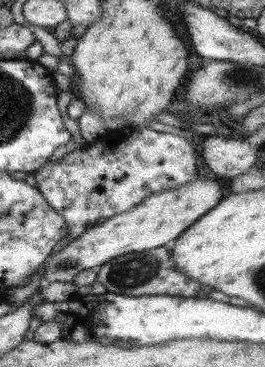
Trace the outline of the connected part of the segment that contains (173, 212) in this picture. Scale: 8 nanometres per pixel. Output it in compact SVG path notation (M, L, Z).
M200 177L173 190L151 194L129 211L108 217L101 224L87 229L61 251L47 257L39 267L44 268L43 282L72 282L79 271L97 269L117 256L173 245L181 233L209 213L223 198L221 183L217 179Z

